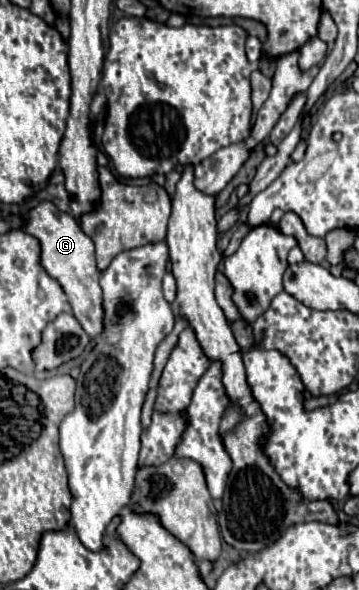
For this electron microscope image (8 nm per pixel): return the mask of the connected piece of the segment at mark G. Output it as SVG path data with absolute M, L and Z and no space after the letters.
M41 201L23 217L25 233L33 235L41 245L41 267L61 283L75 319L85 329L89 337L101 333L101 287L99 287L99 269L95 265L95 247L93 241L81 231L75 217L59 211L51 201Z

